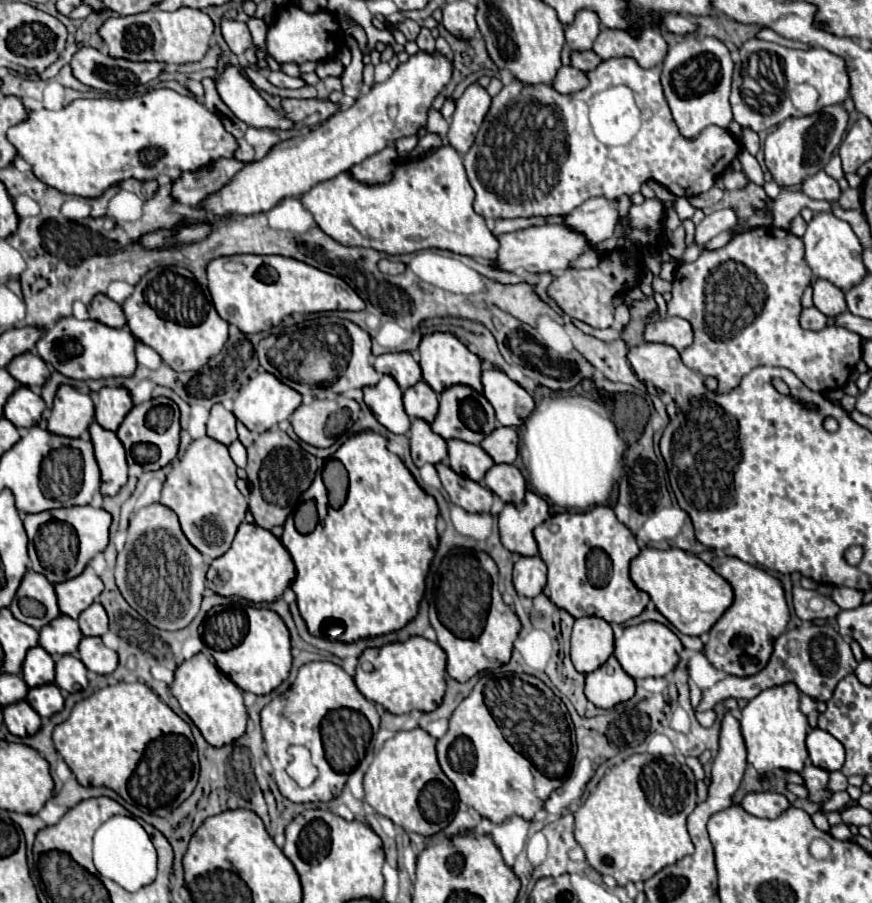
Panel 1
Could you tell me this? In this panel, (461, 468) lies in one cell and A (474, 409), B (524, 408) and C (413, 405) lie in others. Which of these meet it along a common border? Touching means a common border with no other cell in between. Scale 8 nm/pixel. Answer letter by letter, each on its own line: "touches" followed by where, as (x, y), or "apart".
A: touches (463, 440)
B: apart
C: apart

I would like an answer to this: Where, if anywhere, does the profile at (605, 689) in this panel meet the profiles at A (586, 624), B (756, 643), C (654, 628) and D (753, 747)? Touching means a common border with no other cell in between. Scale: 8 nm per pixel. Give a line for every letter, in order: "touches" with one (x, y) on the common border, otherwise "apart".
A: touches (598, 666)
B: apart
C: touches (622, 668)
D: apart

